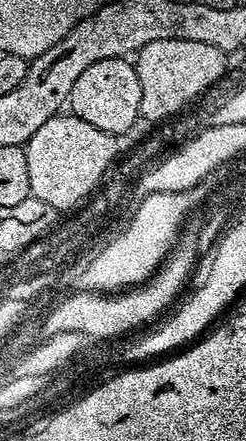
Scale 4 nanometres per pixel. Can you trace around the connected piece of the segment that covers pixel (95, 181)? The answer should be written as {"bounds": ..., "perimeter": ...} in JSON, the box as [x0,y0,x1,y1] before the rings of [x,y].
{"bounds":[24,113,118,213],"perimeter":[[[61,113],[46,121],[46,125],[42,125],[42,129],[38,129],[38,133],[29,138],[24,147],[26,166],[30,169],[31,198],[46,201],[46,205],[50,205],[58,213],[64,213],[71,207],[79,208],[101,186],[102,180],[117,162],[116,143],[118,143],[117,136],[102,129],[94,129],[94,125],[82,121],[71,113]]]}

